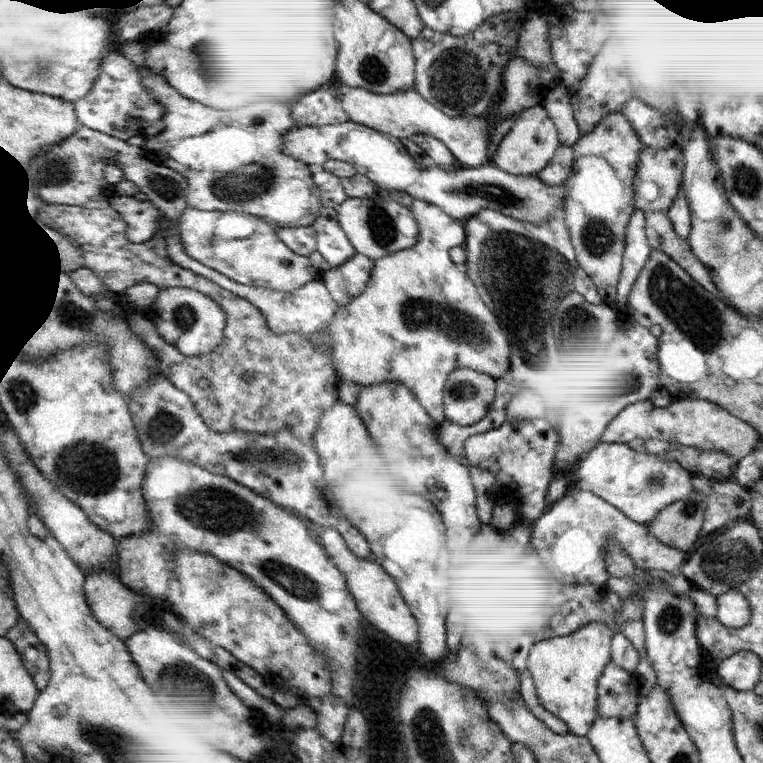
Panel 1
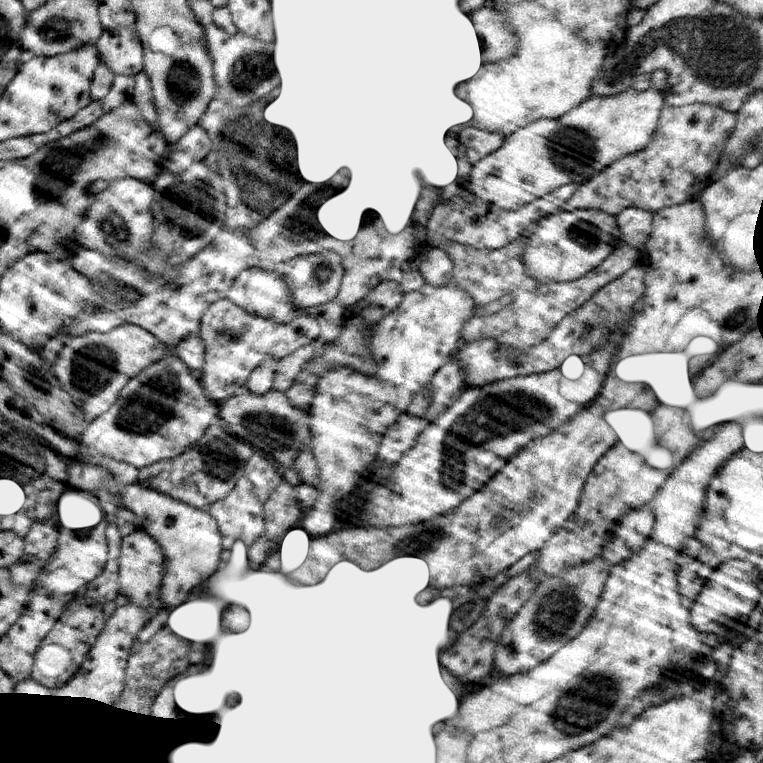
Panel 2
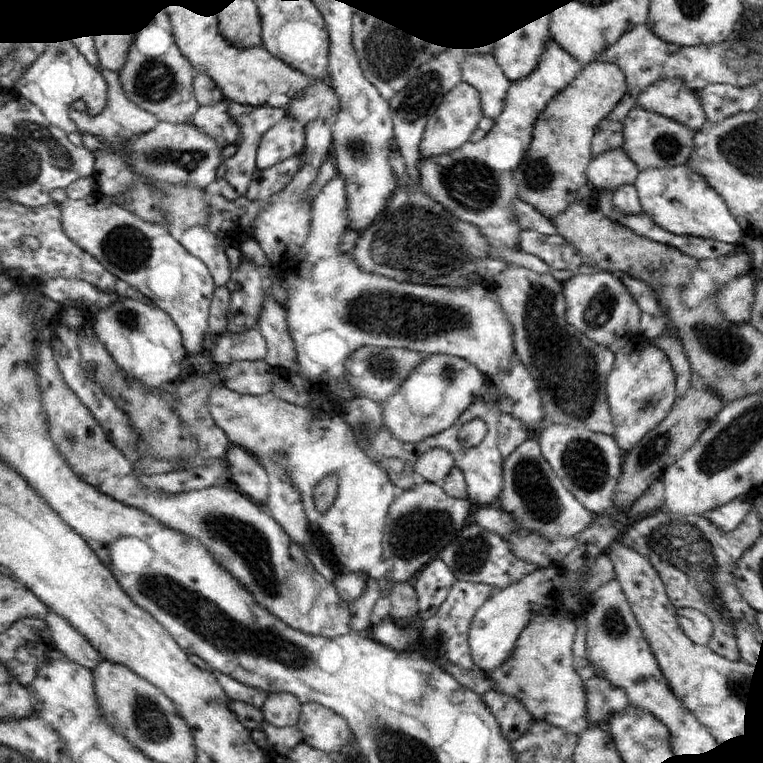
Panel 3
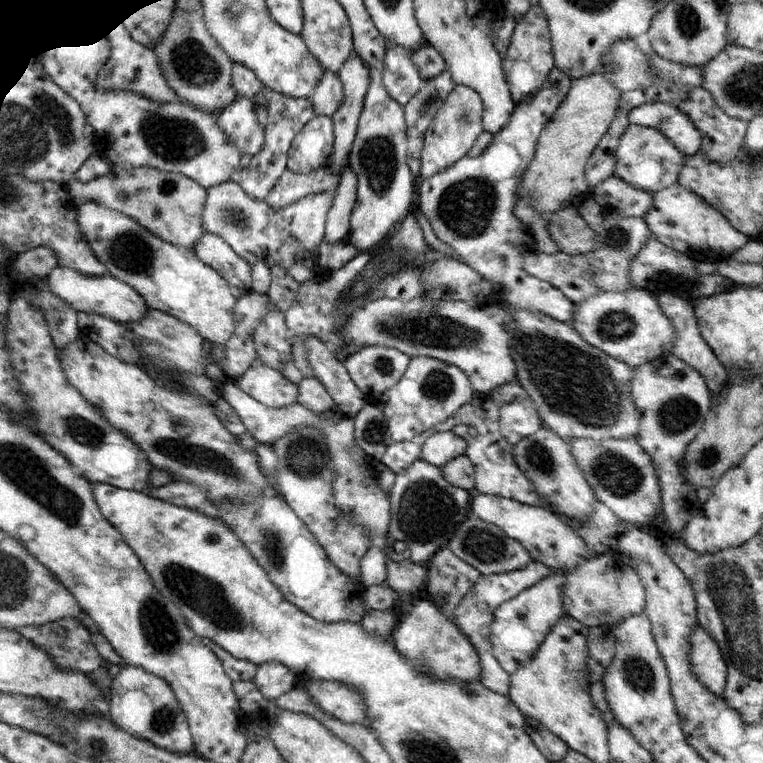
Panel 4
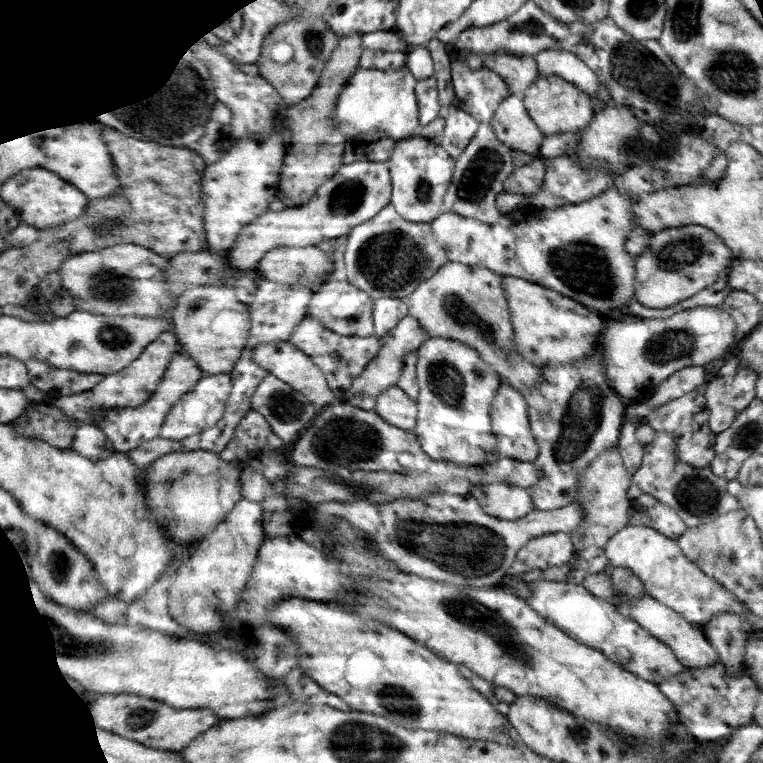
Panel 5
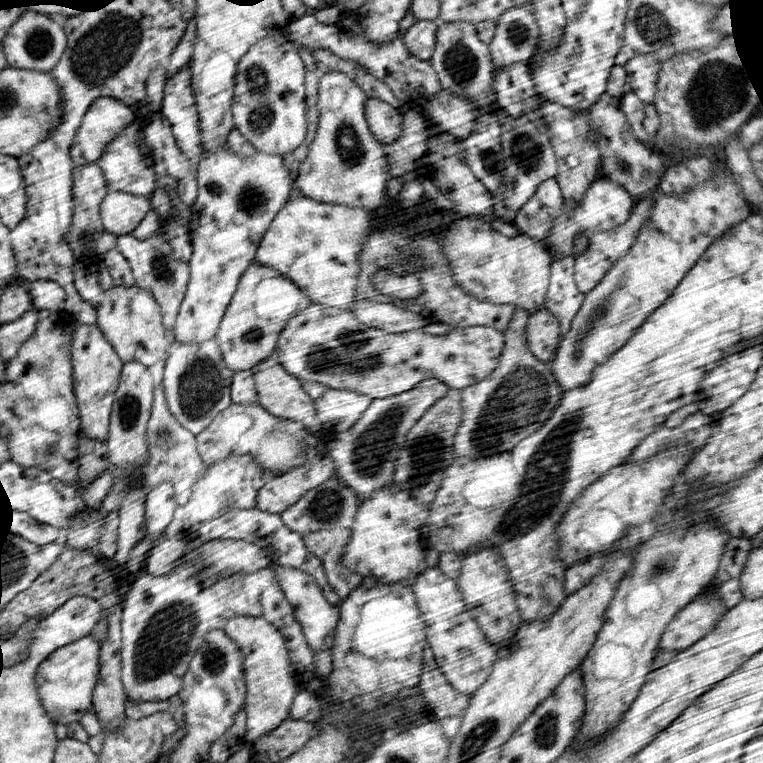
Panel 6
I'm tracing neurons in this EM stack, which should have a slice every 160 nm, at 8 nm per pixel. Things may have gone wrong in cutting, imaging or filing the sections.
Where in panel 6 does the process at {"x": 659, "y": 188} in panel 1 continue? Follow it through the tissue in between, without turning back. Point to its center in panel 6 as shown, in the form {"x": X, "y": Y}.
{"x": 121, "y": 213}

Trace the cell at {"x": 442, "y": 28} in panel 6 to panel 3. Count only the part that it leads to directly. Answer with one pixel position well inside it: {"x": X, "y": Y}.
{"x": 234, "y": 174}

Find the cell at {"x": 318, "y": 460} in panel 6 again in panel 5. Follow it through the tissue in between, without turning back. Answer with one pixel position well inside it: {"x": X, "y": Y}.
{"x": 279, "y": 359}

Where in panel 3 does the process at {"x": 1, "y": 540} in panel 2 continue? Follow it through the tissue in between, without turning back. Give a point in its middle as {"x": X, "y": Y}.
{"x": 693, "y": 625}

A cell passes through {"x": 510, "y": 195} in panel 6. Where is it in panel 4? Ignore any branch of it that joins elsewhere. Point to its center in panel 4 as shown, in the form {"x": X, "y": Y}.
{"x": 256, "y": 235}

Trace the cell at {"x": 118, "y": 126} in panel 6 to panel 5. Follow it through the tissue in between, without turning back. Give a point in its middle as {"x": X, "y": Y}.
{"x": 570, "y": 69}

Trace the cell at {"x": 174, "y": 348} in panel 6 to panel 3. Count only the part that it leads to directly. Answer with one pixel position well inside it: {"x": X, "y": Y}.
{"x": 572, "y": 382}

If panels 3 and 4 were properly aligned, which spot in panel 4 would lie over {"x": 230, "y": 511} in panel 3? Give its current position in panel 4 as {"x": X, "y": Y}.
{"x": 258, "y": 507}

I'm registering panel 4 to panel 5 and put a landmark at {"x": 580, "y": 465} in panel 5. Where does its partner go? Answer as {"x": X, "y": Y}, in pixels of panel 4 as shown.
{"x": 310, "y": 326}

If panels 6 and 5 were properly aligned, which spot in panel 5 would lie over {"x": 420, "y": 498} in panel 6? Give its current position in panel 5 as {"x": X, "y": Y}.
{"x": 323, "y": 495}

